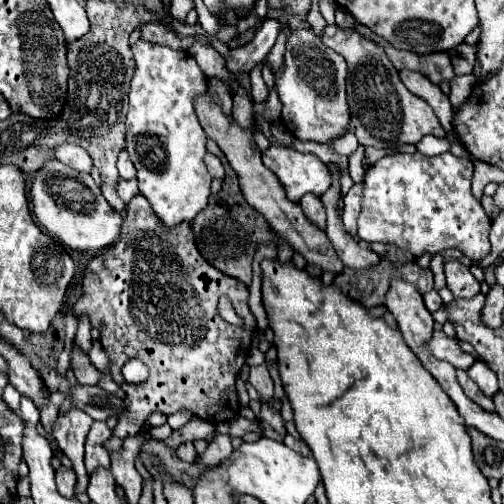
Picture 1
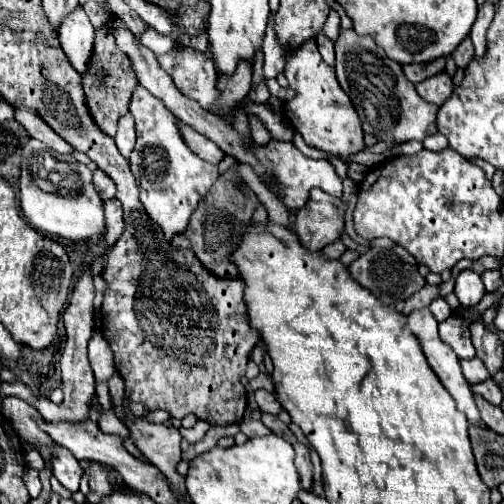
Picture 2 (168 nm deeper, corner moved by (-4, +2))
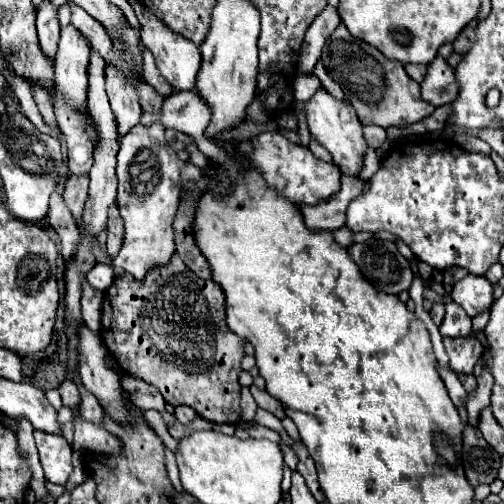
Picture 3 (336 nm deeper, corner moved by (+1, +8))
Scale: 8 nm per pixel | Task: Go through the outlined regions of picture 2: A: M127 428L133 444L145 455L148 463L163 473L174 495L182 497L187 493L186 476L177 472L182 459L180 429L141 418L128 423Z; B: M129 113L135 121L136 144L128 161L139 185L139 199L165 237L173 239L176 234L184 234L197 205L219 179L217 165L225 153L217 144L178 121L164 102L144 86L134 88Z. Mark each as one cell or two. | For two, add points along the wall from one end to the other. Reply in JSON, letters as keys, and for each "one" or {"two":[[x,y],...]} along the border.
{"A":"one","B":{"two":[[178,121],[178,128],[184,141],[200,157],[216,165]]}}

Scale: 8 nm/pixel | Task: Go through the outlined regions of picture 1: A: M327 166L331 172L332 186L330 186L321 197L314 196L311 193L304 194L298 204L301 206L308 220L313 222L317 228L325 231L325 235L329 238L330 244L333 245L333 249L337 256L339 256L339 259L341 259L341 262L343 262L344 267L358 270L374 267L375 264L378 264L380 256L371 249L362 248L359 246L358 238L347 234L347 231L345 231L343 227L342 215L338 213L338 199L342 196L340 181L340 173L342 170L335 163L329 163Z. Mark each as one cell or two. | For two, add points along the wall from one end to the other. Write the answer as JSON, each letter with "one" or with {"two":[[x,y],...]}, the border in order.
{"A":{"two":[[321,197],[326,216],[325,230]]}}

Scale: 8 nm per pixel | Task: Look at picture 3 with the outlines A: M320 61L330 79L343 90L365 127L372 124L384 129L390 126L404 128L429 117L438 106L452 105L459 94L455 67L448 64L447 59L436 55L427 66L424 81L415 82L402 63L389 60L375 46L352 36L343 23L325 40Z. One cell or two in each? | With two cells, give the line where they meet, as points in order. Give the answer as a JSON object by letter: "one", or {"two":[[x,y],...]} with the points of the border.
{"A":{"two":[[420,83],[421,97],[435,107]]}}

